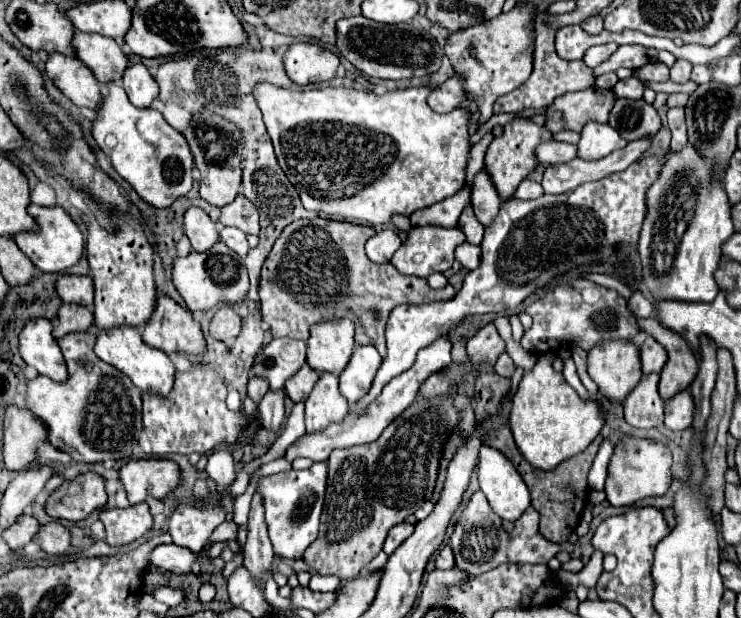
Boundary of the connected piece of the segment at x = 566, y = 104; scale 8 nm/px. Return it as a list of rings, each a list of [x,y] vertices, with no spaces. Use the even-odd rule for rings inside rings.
[[[596,86],[580,92],[566,92],[564,96],[556,98],[548,106],[546,128],[550,132],[560,132],[560,130],[580,132],[582,126],[590,120],[608,122],[614,102],[616,102],[616,96],[612,90],[602,90]],[[554,112],[564,114],[564,118],[554,120]]]

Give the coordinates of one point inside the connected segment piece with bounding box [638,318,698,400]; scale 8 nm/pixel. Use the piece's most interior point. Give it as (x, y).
(682, 366)

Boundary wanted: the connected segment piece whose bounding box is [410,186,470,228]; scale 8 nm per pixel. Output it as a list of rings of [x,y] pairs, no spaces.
[[[464,186],[460,192],[456,192],[456,196],[450,196],[448,200],[442,200],[440,204],[432,204],[424,210],[416,210],[410,220],[414,226],[444,226],[444,228],[452,228],[458,224],[458,218],[462,214],[462,210],[470,204],[470,186]]]

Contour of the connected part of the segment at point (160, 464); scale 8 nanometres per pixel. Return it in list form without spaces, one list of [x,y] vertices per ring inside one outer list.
[[[158,458],[130,460],[118,470],[118,474],[130,504],[140,504],[148,496],[162,500],[180,482],[178,464],[172,460],[158,460]]]

